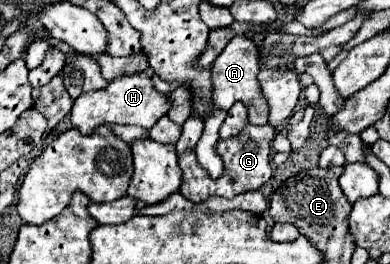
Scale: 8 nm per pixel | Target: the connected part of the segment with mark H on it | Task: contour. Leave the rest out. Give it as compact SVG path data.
M140 71L132 75L120 75L114 81L108 83L106 89L100 91L88 91L82 93L70 111L70 121L72 125L82 133L88 135L92 133L98 125L106 123L120 123L120 125L138 125L144 129L150 129L162 115L166 115L170 109L168 95L162 95L154 89L152 79Z

